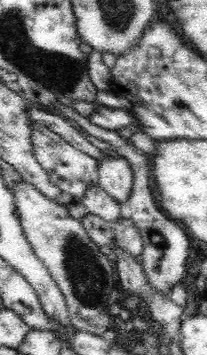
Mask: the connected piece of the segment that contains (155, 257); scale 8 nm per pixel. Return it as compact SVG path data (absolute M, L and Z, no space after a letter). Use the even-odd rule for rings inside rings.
M54 105L54 108L63 117L78 122L83 127L83 131L88 132L92 137L110 143L115 151L119 151L119 155L130 162L133 171L133 185L130 197L127 200L132 215L130 220L138 228L144 245L141 267L144 269L144 274L148 276L148 282L152 284L152 288L168 295L170 287L180 283L187 271L185 262L189 255L188 237L186 237L184 228L179 223L170 220L158 211L156 201L152 197L152 187L150 187L151 164L148 162L147 155L136 152L136 148L132 144L128 145L126 138L121 138L117 132L94 125L88 117L80 115L74 107Z

